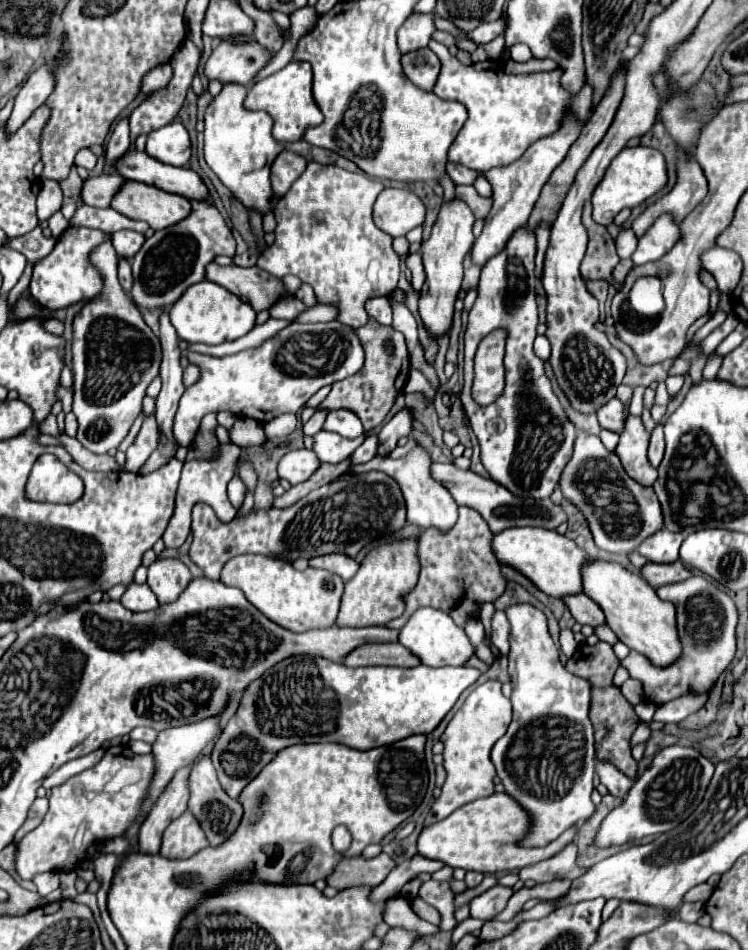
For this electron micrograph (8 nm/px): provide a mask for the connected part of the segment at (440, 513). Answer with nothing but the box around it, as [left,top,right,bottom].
[350,447,458,533]

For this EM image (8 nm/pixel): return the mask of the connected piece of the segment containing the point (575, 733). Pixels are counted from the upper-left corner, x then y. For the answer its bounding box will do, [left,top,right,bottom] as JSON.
[492,603,594,847]

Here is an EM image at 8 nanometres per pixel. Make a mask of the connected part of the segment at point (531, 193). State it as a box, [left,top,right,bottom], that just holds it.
[470,117,582,267]

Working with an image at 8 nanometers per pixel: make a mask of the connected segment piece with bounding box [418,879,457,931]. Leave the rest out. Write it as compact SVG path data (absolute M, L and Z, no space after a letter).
M430 879L430 881L422 883L422 887L418 891L418 897L440 911L440 915L442 915L440 929L442 931L452 931L456 927L455 907L454 903L452 903L454 901L454 893L450 891L448 883Z

